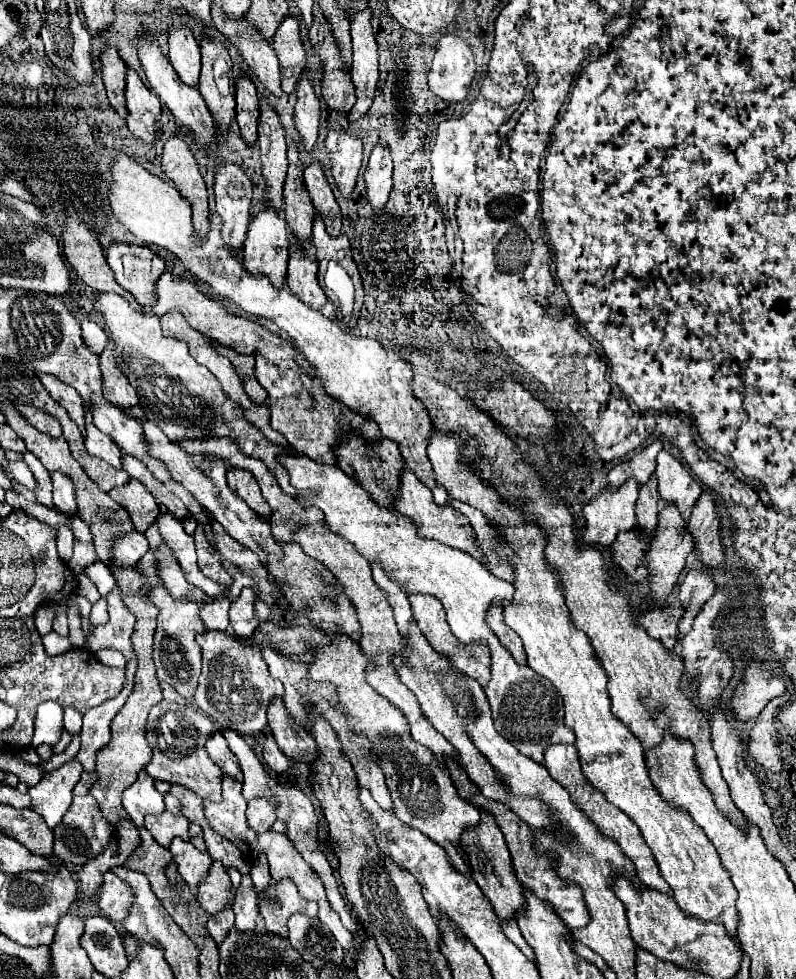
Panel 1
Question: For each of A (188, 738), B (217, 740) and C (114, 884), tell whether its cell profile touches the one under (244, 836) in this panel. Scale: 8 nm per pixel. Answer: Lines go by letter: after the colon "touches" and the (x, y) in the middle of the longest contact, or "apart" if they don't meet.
A: touches (220, 793)
B: touches (232, 778)
C: apart

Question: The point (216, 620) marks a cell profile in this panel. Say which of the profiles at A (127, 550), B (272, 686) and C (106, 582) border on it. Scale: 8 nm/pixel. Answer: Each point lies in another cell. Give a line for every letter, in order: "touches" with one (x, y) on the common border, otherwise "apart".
A: apart
B: touches (217, 630)
C: apart

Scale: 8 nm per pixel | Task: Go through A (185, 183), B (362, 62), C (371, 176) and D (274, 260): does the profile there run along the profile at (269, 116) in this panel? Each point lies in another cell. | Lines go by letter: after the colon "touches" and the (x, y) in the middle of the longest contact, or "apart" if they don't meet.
A: apart
B: apart
C: apart
D: touches (271, 206)

